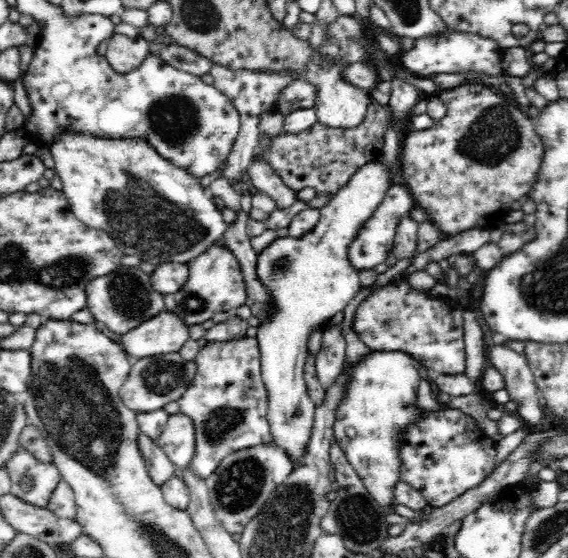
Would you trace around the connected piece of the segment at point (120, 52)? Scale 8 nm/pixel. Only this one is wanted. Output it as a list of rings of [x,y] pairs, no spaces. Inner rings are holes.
[[[112,33],[106,40],[106,58],[111,68],[119,74],[133,71],[149,53],[149,48],[144,38],[129,38],[121,33]]]

